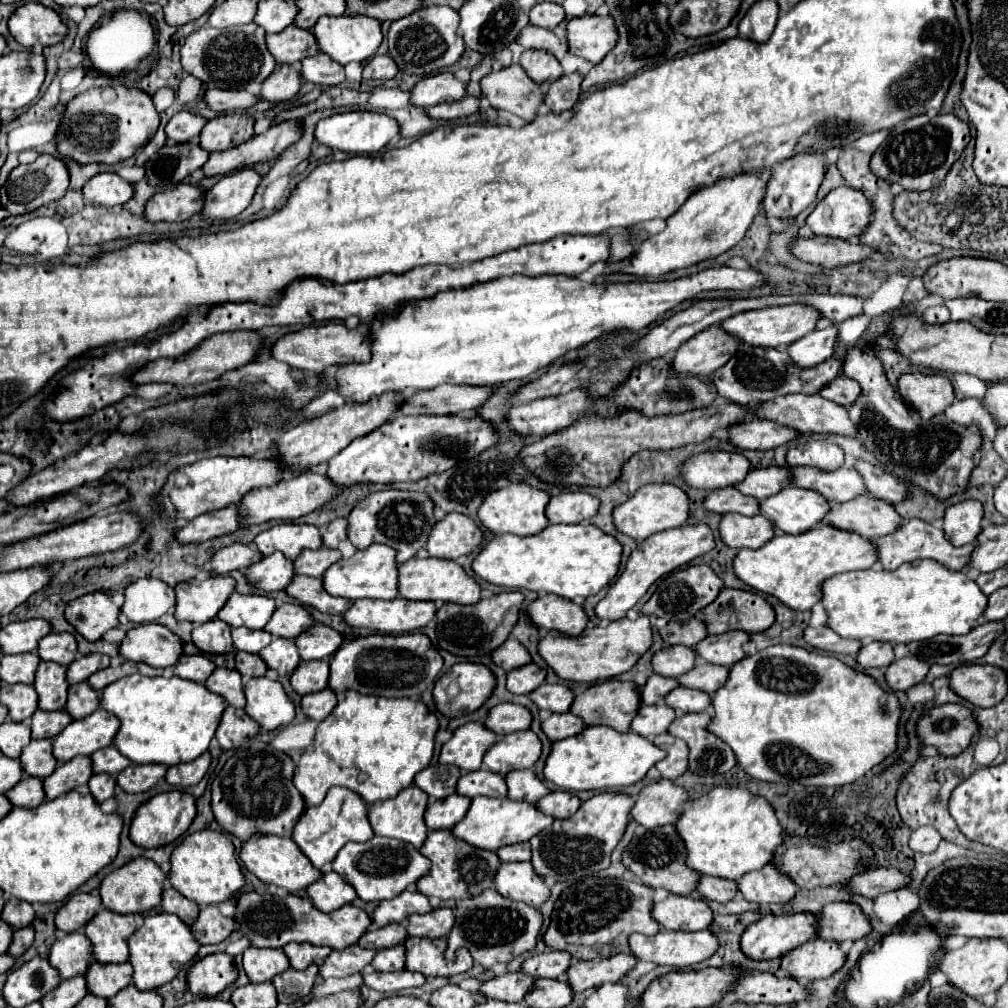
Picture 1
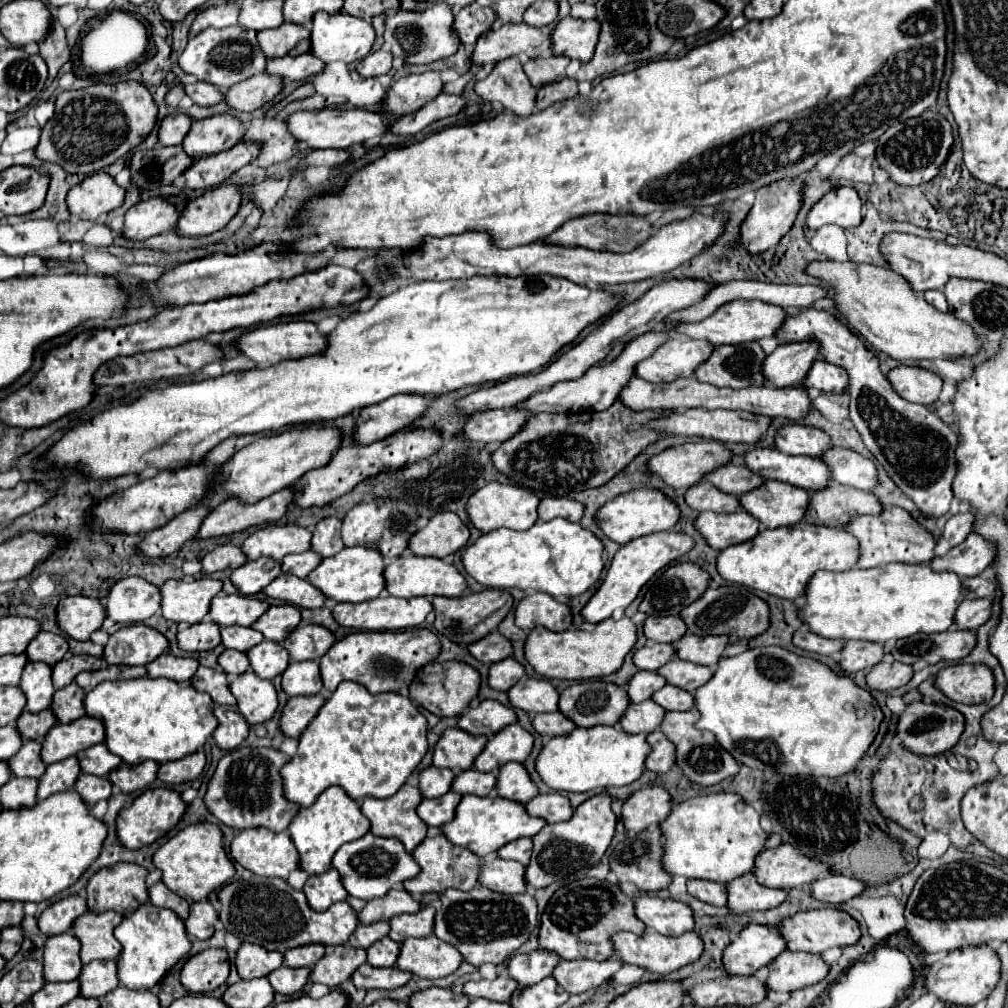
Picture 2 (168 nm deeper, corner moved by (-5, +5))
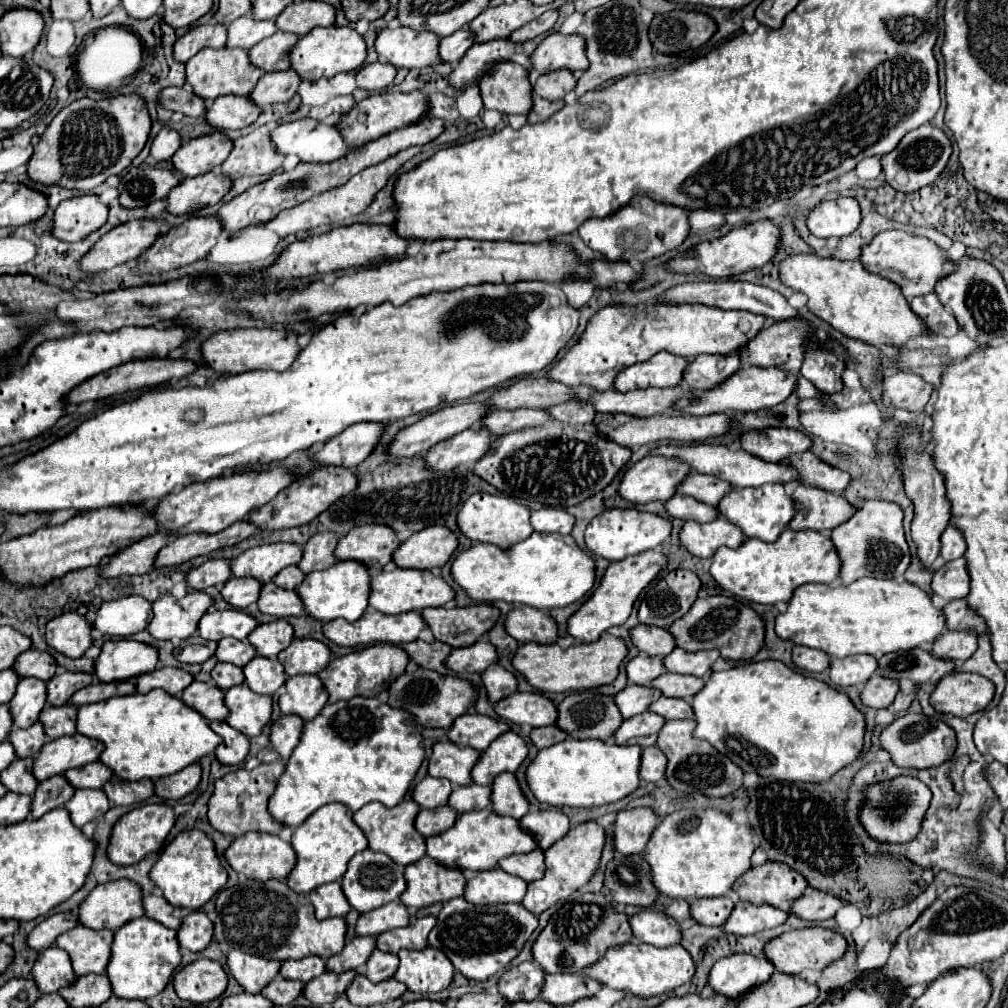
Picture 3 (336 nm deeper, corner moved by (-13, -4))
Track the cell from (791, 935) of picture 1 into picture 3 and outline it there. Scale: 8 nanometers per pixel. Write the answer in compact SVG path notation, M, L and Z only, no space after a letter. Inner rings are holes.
M733 954L713 964L707 984L715 994L723 994L725 998L739 998L747 990L769 980L773 970L775 968L767 958L757 958L753 954Z

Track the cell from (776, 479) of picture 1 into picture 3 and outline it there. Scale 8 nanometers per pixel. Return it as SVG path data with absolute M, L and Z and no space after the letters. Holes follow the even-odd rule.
M689 474L679 486L677 492L685 496L693 496L695 500L701 500L703 504L717 504L727 492L729 484L713 478L713 476L701 476L701 474Z

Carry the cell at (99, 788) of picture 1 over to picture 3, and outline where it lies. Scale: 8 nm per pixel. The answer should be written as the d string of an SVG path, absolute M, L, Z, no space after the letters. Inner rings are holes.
M75 790L71 800L65 802L65 808L69 810L71 822L81 828L83 824L101 818L111 808L111 804L101 790Z

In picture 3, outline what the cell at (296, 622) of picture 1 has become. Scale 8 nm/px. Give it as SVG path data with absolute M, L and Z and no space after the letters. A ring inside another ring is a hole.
M273 620L267 624L259 624L249 634L249 644L255 648L257 656L275 658L283 648L287 648L293 640L293 628L285 620Z

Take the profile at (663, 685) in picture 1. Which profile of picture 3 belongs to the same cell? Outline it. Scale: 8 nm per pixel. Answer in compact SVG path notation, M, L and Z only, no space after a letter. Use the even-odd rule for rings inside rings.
M627 684L617 696L615 704L621 712L623 718L633 718L649 708L651 702L655 702L661 696L659 690L653 690L649 686L637 686L637 684Z

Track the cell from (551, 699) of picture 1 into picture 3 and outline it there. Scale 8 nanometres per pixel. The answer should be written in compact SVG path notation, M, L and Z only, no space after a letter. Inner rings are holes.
M515 692L499 700L493 710L499 718L513 724L529 724L529 726L549 726L557 720L557 710L549 698L539 692Z

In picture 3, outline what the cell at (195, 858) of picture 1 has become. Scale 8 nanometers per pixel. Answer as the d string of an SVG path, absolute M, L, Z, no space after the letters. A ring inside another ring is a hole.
M201 830L179 832L161 852L159 860L153 864L149 878L163 892L163 898L177 908L197 910L207 904L227 882L227 870L215 852L213 842Z

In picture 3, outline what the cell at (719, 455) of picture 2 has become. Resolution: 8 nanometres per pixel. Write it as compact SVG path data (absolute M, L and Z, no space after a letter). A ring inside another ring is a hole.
M645 456L635 462L621 478L617 494L633 504L647 504L655 500L669 500L677 484L685 480L691 468L679 460L663 456Z

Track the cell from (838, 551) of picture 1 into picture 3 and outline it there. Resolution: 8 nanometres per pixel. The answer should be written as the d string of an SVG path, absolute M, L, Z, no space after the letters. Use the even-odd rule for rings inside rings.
M785 530L775 542L745 540L739 548L719 548L711 558L709 574L727 592L757 604L787 602L801 584L833 584L839 578L841 560L829 536L815 530Z

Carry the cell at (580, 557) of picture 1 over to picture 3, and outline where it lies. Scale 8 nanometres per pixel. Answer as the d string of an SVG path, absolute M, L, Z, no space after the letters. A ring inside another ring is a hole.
M533 532L529 538L511 546L509 552L479 542L457 554L451 576L473 602L509 602L527 604L537 610L569 606L581 600L595 584L595 562L583 552L571 536Z

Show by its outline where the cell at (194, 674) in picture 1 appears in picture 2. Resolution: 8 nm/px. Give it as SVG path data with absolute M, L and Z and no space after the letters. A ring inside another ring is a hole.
M161 655L161 659L155 659L147 665L149 677L167 677L175 679L179 683L189 683L193 675L197 673L199 661L191 657L173 657L173 655Z

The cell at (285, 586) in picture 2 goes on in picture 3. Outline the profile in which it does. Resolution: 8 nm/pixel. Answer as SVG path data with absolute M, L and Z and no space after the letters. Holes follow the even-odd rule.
M273 582L261 586L261 596L257 600L257 610L261 614L269 614L273 618L289 618L303 616L303 604L295 590L283 590Z

